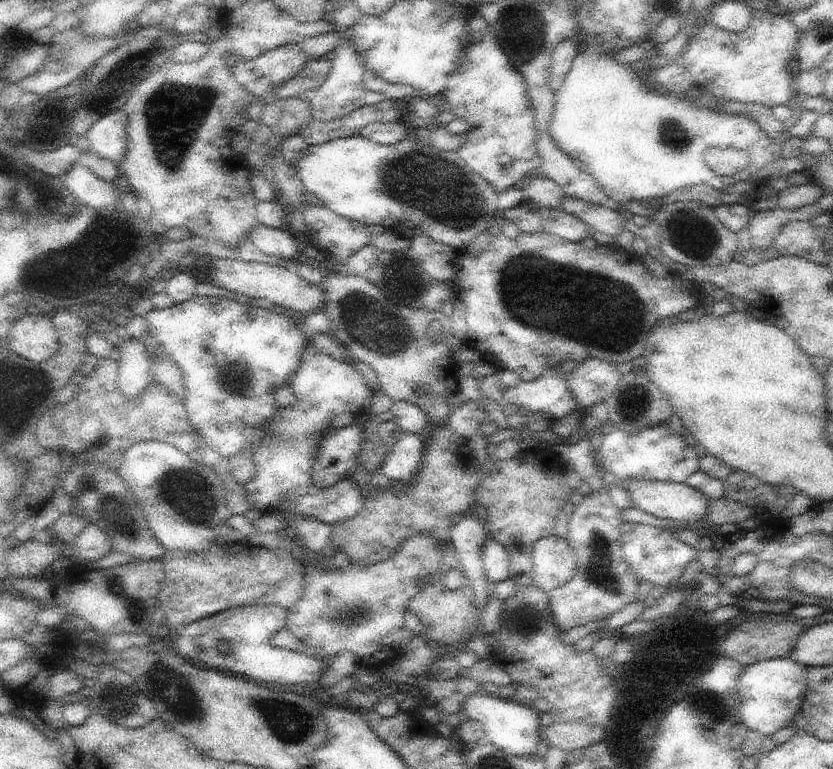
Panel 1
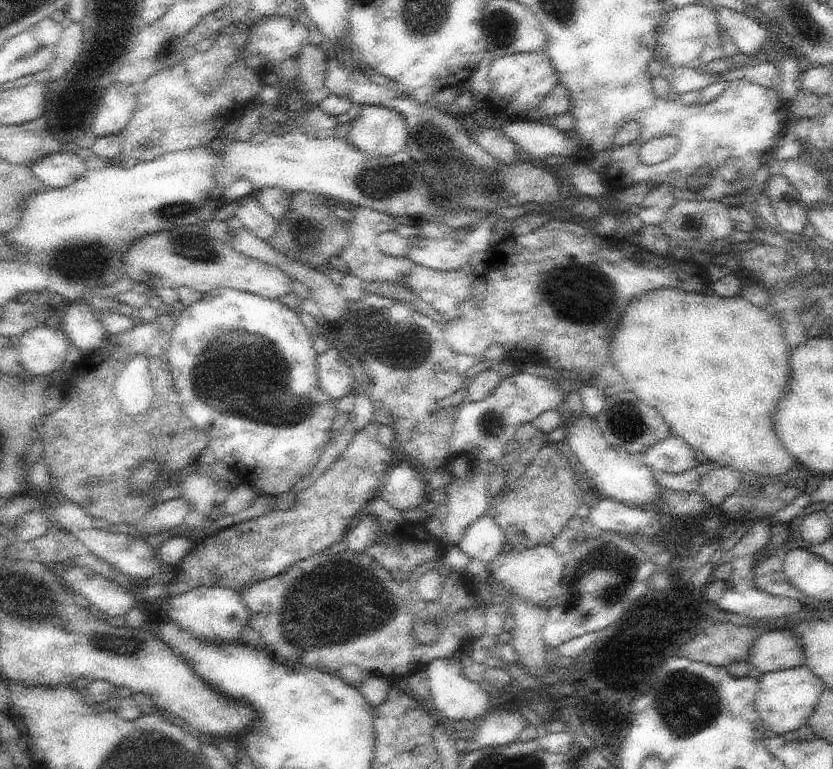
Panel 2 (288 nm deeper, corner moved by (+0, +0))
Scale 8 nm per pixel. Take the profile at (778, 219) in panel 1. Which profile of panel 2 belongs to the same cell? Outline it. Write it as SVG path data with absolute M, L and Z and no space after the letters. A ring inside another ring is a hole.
M663 288L663 290L655 290L639 300L633 302L633 306L627 306L627 312L623 312L621 320L619 320L619 328L613 334L611 340L611 360L615 364L615 368L619 370L619 374L625 380L625 390L631 390L633 394L639 396L641 402L657 408L657 412L661 414L661 418L665 420L665 424L671 430L671 436L679 436L683 438L693 450L701 450L707 458L707 462L717 462L721 468L731 468L731 470L739 470L741 474L761 474L761 476L769 476L769 478L777 478L787 474L789 470L797 468L799 462L797 458L783 446L783 442L779 440L779 434L773 428L773 412L775 408L779 410L779 404L783 402L785 394L787 394L787 380L789 380L789 370L791 370L791 346L787 346L785 340L785 330L781 326L781 322L769 314L765 308L757 308L753 304L749 304L741 294L733 296L733 298L721 298L717 294L705 296L705 294L689 294L689 292L681 292L675 288Z

